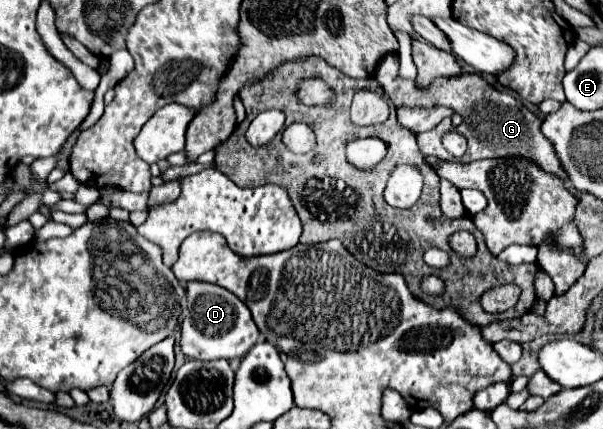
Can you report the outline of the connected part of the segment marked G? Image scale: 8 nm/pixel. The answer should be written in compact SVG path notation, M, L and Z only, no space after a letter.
M387 54L377 70L375 80L383 86L385 94L395 102L395 106L447 106L455 114L463 118L463 122L457 126L457 132L467 138L467 152L463 156L463 162L473 162L481 158L503 158L503 156L523 156L533 162L537 162L545 172L551 172L559 176L563 182L567 182L565 172L561 170L561 164L557 162L553 144L541 134L537 126L537 116L527 110L515 96L507 92L499 92L493 86L489 86L479 74L465 72L461 76L441 78L429 84L427 88L417 88L415 80L403 80L399 76L399 54Z

